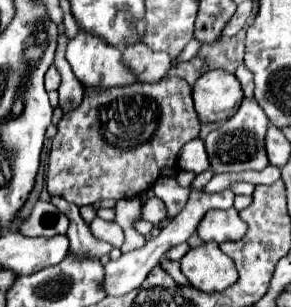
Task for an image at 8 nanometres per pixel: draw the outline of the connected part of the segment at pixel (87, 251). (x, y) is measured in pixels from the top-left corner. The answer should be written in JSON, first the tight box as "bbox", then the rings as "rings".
{"bbox":[51,196,115,256],"rings":[[[51,196],[51,202],[69,218],[69,230],[67,230],[67,238],[71,242],[71,250],[79,256],[103,256],[103,254],[109,254],[115,246],[107,244],[107,242],[101,242],[101,240],[95,240],[91,236],[91,230],[87,226],[87,222],[83,222],[81,214],[79,214],[79,208],[71,202],[67,202],[65,198],[59,198],[59,196]]]}

